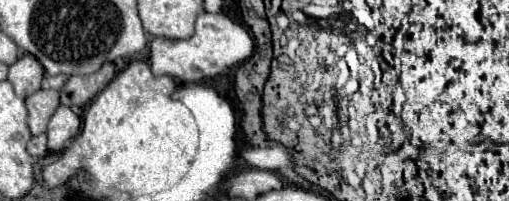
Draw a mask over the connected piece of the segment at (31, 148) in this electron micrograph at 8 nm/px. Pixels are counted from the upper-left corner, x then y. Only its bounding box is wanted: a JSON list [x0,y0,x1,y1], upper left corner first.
[27,135,47,157]

